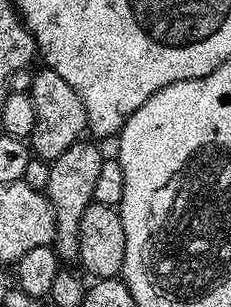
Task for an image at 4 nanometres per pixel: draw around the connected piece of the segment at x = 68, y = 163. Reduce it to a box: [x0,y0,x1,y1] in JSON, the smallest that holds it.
[46,141,105,260]

